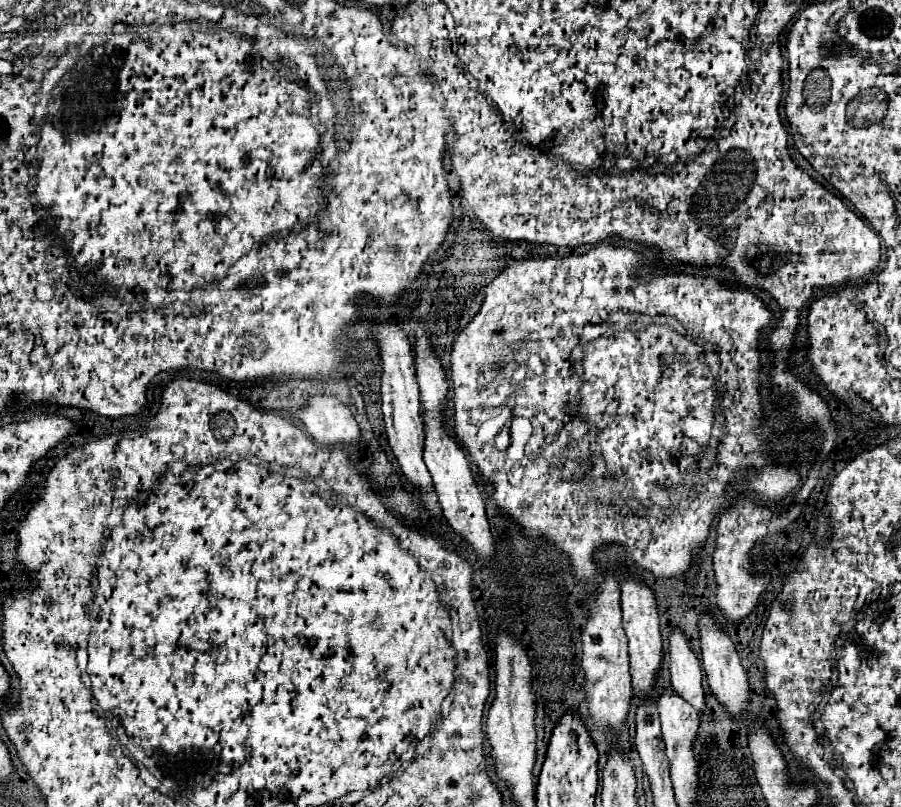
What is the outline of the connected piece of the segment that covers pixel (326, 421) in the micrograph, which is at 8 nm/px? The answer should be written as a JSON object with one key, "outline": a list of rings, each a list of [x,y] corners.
{"outline":[[[328,395],[308,397],[298,417],[304,423],[306,431],[318,443],[324,443],[324,445],[352,443],[352,441],[358,441],[360,437],[354,415],[336,397],[328,397]]]}

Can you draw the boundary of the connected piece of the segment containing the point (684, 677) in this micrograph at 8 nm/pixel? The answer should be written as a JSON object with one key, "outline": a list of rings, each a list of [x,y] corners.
{"outline":[[[674,627],[668,637],[670,653],[670,683],[674,691],[680,693],[696,711],[704,711],[704,689],[702,689],[702,669],[696,653],[688,645],[680,627]]]}

